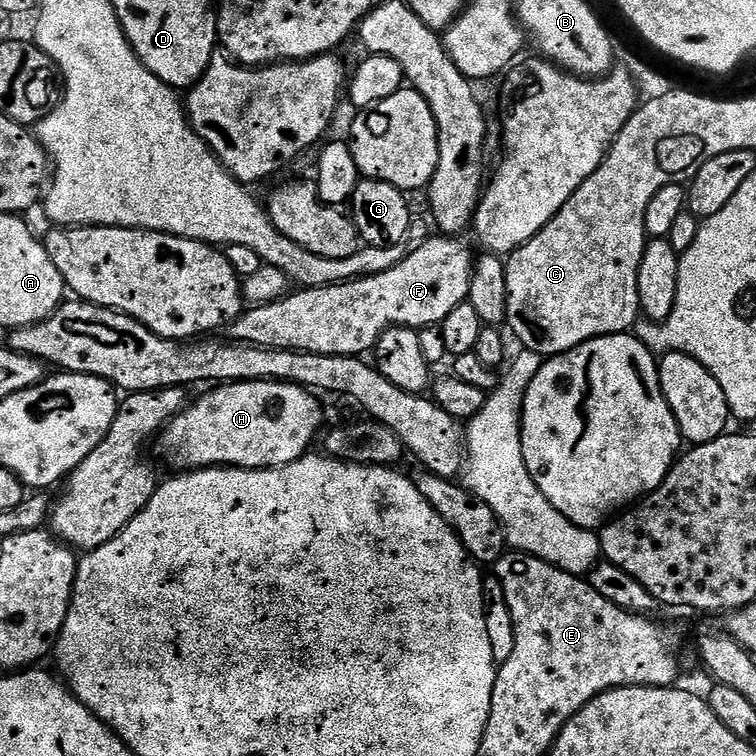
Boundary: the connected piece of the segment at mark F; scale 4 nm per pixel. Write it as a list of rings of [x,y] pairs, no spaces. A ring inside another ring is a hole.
[[[436,234],[436,237],[435,237],[435,235],[433,235],[431,238],[428,238],[428,239],[424,240],[423,242],[417,243],[414,247],[416,249],[412,248],[411,251],[409,251],[407,253],[407,256],[405,257],[404,260],[398,262],[398,264],[393,266],[392,269],[388,269],[384,273],[376,273],[373,276],[358,277],[355,280],[348,280],[342,284],[327,284],[326,286],[322,286],[321,288],[300,288],[299,290],[296,290],[296,293],[294,293],[293,296],[291,296],[291,294],[288,294],[279,300],[272,301],[271,304],[257,304],[255,306],[249,307],[247,310],[241,312],[239,318],[232,321],[232,323],[230,325],[230,331],[232,331],[232,332],[230,332],[231,339],[241,341],[245,344],[257,344],[258,346],[262,346],[263,348],[289,348],[290,350],[294,350],[295,352],[313,352],[314,354],[334,354],[335,356],[363,357],[365,354],[371,353],[373,351],[373,349],[375,349],[376,343],[378,342],[378,338],[390,326],[403,326],[406,328],[414,328],[417,330],[422,329],[422,328],[427,328],[429,326],[438,326],[438,325],[440,325],[441,322],[444,321],[444,319],[446,318],[446,314],[450,314],[450,310],[454,310],[454,306],[458,306],[459,304],[463,304],[468,299],[468,287],[470,286],[470,278],[472,277],[472,266],[474,263],[474,252],[471,252],[471,250],[468,249],[467,246],[464,245],[463,242],[460,240],[463,240],[463,239],[449,238],[447,235],[444,235],[444,234]]]

